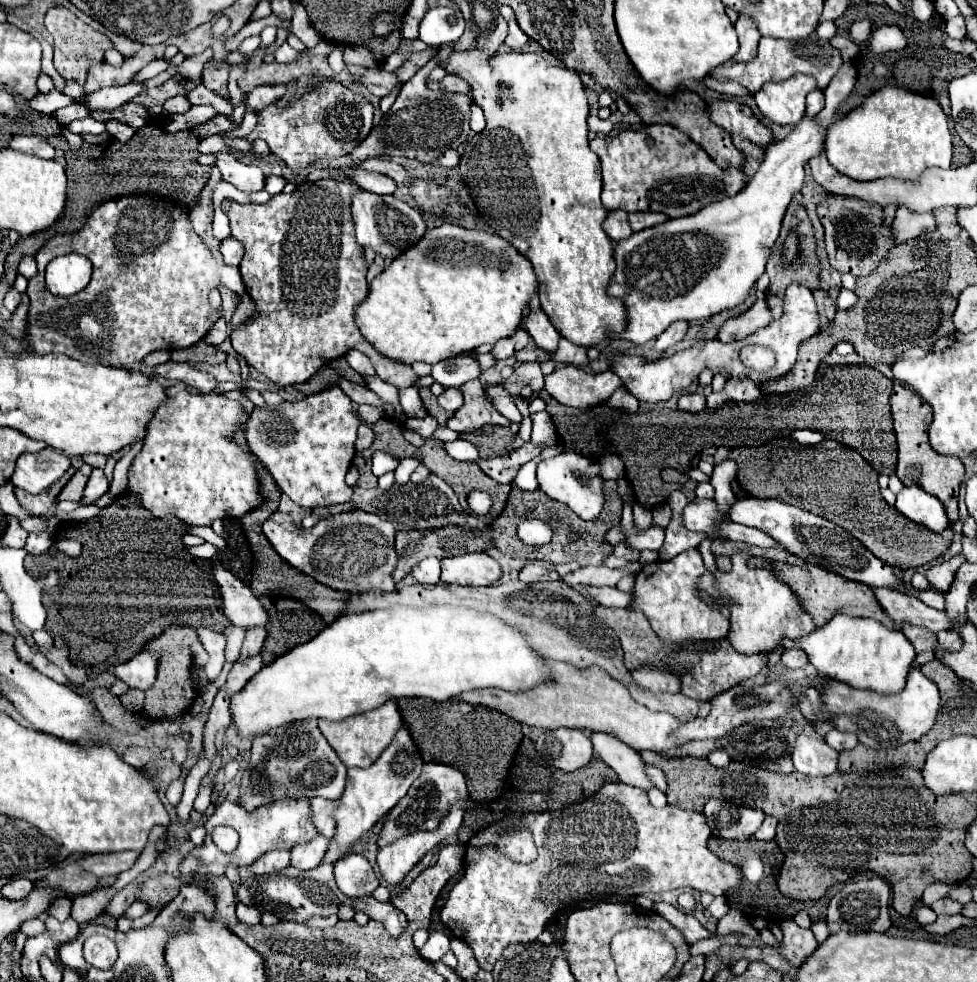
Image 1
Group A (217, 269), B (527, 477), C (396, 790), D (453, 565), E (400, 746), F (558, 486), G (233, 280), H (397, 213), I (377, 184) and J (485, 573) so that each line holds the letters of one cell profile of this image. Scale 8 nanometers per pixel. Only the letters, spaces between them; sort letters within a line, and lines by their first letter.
A G
B
C E
D J
F
H
I

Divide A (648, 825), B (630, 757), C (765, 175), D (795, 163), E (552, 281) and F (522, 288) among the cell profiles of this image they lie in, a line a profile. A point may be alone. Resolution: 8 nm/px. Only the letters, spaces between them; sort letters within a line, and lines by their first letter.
A
B
C D
E
F

